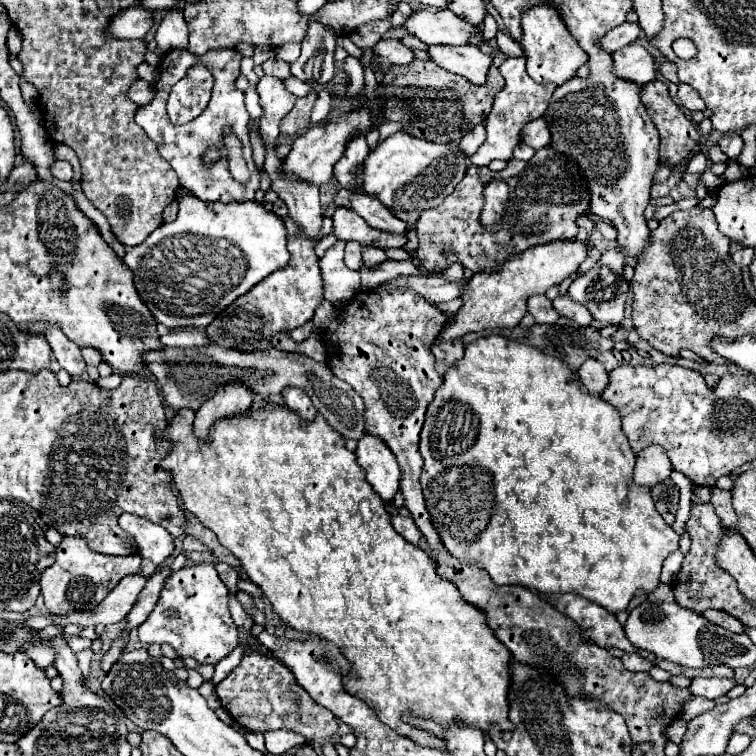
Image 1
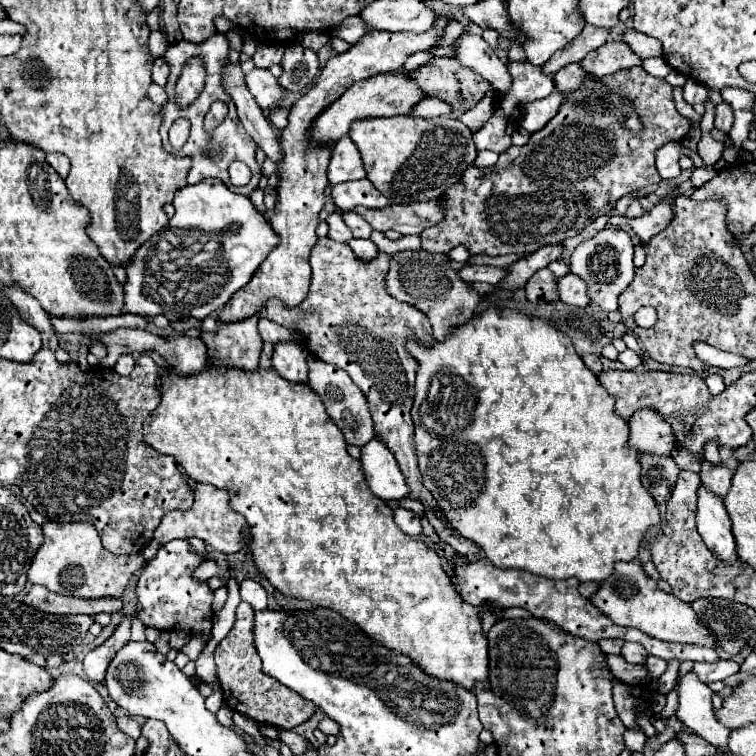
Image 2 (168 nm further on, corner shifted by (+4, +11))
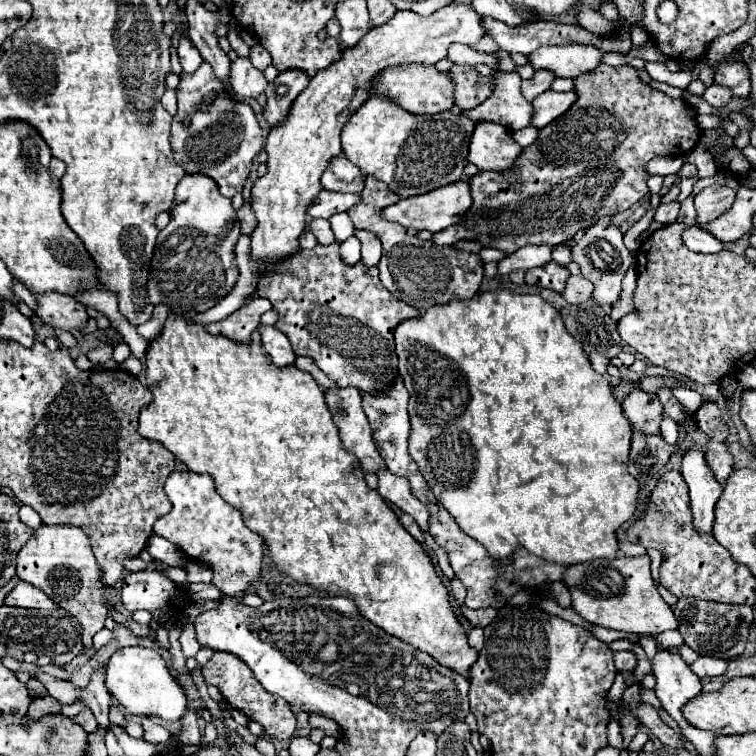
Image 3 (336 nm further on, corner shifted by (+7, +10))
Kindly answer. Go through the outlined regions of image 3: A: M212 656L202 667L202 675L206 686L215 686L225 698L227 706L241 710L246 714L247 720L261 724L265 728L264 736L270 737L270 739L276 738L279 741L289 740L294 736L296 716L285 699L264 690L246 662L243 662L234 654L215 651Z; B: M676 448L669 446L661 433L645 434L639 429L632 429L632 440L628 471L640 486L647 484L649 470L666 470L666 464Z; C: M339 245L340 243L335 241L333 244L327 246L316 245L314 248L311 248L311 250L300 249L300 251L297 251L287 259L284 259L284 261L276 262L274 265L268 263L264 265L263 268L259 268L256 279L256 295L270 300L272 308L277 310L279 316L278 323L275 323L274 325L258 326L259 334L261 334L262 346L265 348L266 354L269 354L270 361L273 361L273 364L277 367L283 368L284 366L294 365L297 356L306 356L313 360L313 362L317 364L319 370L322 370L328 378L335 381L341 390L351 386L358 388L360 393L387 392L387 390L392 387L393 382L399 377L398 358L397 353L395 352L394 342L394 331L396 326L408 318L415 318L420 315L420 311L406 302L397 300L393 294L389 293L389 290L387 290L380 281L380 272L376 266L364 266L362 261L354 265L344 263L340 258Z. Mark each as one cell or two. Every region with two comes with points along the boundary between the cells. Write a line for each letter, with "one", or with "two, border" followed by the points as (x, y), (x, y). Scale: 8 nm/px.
A: one
B: one
C: two, border (274, 324), (288, 339), (292, 352), (296, 356)

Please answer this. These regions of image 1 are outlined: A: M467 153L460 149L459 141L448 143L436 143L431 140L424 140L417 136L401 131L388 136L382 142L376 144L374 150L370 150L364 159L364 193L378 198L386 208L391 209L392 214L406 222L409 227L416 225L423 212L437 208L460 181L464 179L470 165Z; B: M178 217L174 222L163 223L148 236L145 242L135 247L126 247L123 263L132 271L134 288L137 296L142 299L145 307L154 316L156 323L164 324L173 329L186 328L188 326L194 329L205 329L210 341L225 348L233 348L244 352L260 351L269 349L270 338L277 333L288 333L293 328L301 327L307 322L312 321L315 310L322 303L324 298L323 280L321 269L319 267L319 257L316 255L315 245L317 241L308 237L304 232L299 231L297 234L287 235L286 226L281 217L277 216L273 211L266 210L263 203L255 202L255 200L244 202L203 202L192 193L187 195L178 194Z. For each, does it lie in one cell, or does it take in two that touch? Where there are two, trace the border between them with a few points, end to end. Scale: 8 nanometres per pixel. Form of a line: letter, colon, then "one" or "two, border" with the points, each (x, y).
A: one
B: two, border (287, 235), (286, 248), (289, 260), (285, 265), (266, 275), (230, 303), (204, 328)

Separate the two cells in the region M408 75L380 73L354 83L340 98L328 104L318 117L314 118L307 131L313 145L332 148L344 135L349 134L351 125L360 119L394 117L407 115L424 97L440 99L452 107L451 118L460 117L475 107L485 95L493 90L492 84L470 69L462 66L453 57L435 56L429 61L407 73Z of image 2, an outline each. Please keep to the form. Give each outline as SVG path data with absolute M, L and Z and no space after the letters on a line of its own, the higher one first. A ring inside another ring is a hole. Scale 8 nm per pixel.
M435 56L429 61L407 73L413 83L416 83L424 91L425 96L432 99L440 99L452 107L451 118L460 120L460 117L475 107L485 95L493 90L492 84L470 69L462 66L453 57Z
M392 72L374 75L364 81L354 83L340 98L328 104L328 107L312 121L307 137L313 145L332 148L340 138L349 134L351 125L355 121L407 115L424 97L426 97L424 91L413 83L409 76Z

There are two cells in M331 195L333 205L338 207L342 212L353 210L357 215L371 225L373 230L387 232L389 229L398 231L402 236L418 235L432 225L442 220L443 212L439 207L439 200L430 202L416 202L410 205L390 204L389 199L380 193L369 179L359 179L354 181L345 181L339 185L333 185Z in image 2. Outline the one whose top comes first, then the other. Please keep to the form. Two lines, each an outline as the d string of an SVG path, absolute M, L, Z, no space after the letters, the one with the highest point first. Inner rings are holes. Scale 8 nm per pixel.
M367 178L345 181L333 186L331 189L333 205L342 210L342 212L350 211L357 207L384 209L390 204L389 199L380 193Z
M439 200L410 205L388 204L384 209L357 207L353 212L363 217L373 230L385 233L392 229L402 236L420 236L424 229L437 225L443 218Z

